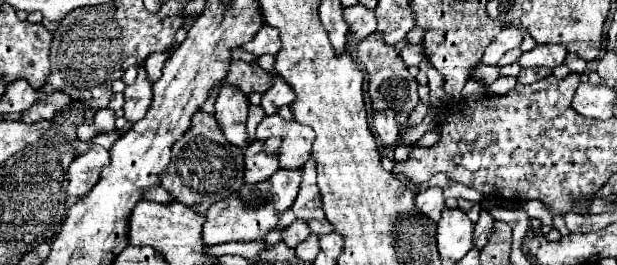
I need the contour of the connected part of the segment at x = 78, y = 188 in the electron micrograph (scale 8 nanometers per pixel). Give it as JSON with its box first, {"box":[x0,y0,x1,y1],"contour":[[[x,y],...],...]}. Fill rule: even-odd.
{"box":[68,143,110,197],"contour":[[[92,143],[90,149],[82,155],[78,155],[72,165],[70,165],[70,171],[68,171],[68,195],[70,197],[84,197],[98,181],[100,177],[100,169],[104,165],[108,165],[110,157],[108,157],[108,149]]]}

